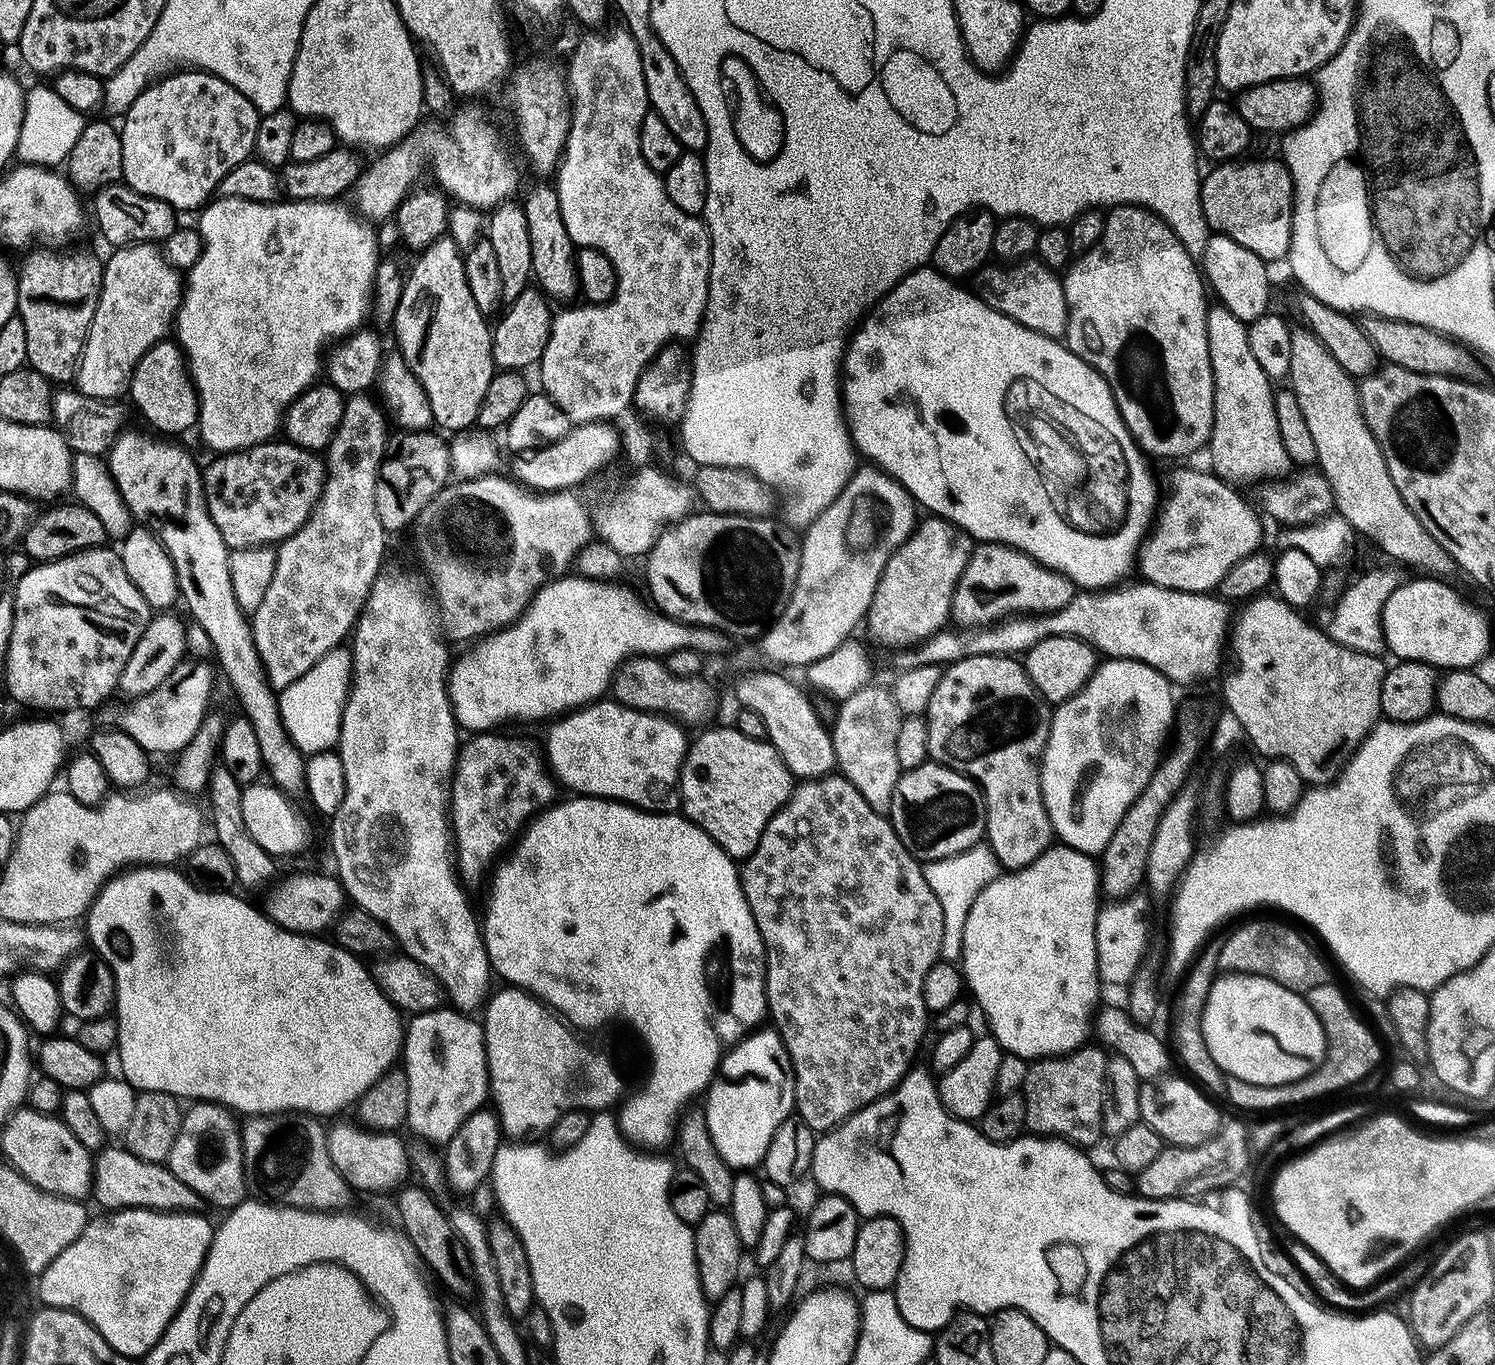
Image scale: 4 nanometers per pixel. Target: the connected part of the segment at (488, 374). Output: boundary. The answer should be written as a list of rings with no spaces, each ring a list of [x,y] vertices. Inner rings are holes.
[[[436,240],[419,256],[412,273],[407,273],[398,302],[395,347],[425,390],[433,425],[445,428],[440,429],[445,433],[459,434],[476,424],[478,406],[494,375],[492,328],[466,286],[462,249],[455,241]]]

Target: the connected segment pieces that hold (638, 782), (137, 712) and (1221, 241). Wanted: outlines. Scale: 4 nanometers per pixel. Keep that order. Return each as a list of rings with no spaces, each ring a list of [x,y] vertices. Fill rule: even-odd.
[[[604,698],[567,713],[548,726],[546,764],[563,787],[565,784],[576,794],[618,800],[650,812],[677,807],[680,767],[690,743],[690,736],[677,721],[654,712],[625,708]]]
[[[182,662],[172,671],[170,678],[162,682],[154,691],[147,692],[144,696],[137,696],[131,701],[132,704],[124,712],[124,717],[118,720],[119,727],[124,729],[138,746],[142,746],[144,751],[149,754],[155,752],[172,752],[178,754],[194,738],[198,726],[203,722],[206,713],[209,711],[208,699],[212,696],[212,668],[213,665],[208,662]]]
[[[1209,235],[1202,257],[1202,275],[1211,295],[1216,295],[1218,303],[1226,306],[1226,310],[1230,310],[1230,314],[1234,314],[1234,318],[1238,318],[1243,324],[1253,324],[1269,311],[1268,299],[1272,296],[1272,288],[1268,285],[1268,268],[1266,261],[1258,258],[1254,250],[1246,250],[1246,246],[1234,242],[1234,238]]]

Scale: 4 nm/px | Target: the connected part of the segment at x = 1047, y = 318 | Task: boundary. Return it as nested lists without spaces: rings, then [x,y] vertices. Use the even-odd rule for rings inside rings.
[[[1036,258],[1025,259],[1015,266],[996,267],[1000,268],[987,269],[989,288],[986,299],[994,310],[1006,314],[1006,318],[1014,318],[1014,322],[1043,336],[1060,338],[1067,333],[1068,307],[1064,281],[1053,269]]]

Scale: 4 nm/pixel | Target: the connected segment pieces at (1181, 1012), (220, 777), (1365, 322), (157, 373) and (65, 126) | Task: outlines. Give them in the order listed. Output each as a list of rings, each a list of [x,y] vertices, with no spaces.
[[[1205,947],[1195,957],[1194,963],[1187,969],[1188,977],[1185,978],[1184,985],[1176,996],[1176,1005],[1172,1008],[1172,1040],[1176,1043],[1175,1055],[1177,1057],[1180,1055],[1181,1062],[1188,1067],[1187,1075],[1193,1081],[1203,1085],[1205,1089],[1213,1088],[1220,1094],[1225,1091],[1226,1077],[1214,1062],[1214,1058],[1210,1058],[1210,1050],[1206,1050],[1206,1038],[1202,1034],[1202,1014],[1206,1006],[1206,998],[1210,994],[1213,979],[1218,972],[1217,949],[1207,948]]]
[[[223,766],[212,768],[212,776],[208,779],[206,797],[208,804],[212,807],[212,816],[210,812],[210,832],[213,832],[215,843],[230,854],[230,862],[234,862],[234,874],[236,883],[242,889],[244,888],[262,888],[267,889],[269,885],[277,879],[276,864],[277,857],[271,856],[254,838],[250,838],[250,830],[246,830],[246,822],[242,822],[242,786]]]
[[[1371,314],[1363,315],[1358,323],[1371,339],[1381,359],[1388,364],[1414,370],[1416,373],[1438,373],[1442,376],[1459,376],[1461,378],[1474,376],[1476,364],[1478,365],[1475,353],[1467,345],[1449,337],[1443,337],[1432,328]]]
[[[171,339],[161,340],[153,348],[146,350],[146,354],[142,354],[132,375],[131,396],[137,410],[149,424],[147,427],[157,428],[152,430],[165,437],[176,438],[179,432],[188,432],[191,428],[193,431],[197,427],[200,419],[200,399],[196,397],[196,387],[192,385],[192,378],[188,374],[188,361],[184,358],[184,352],[179,343]]]
[[[29,87],[24,97],[22,122],[16,135],[15,159],[22,164],[39,164],[42,168],[63,165],[70,150],[74,148],[74,142],[78,142],[78,134],[85,123],[85,113],[66,106],[66,102],[58,98],[55,87],[32,89]]]

